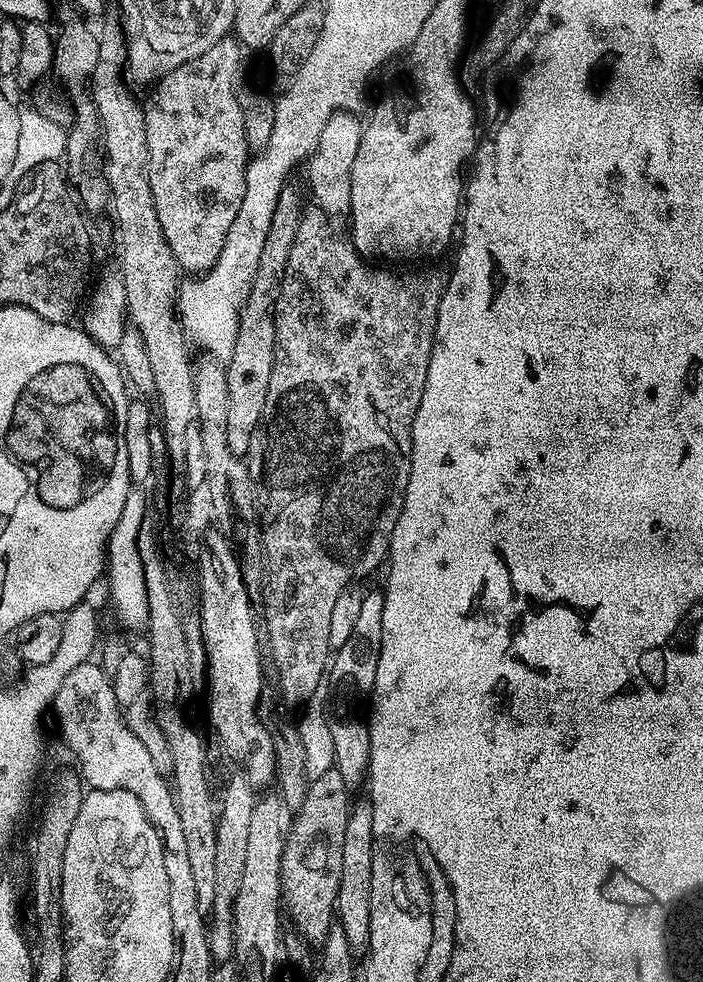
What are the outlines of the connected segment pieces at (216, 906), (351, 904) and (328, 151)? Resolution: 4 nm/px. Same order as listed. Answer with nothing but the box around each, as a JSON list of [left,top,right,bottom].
[[208,774,254,961],[336,798,374,958],[306,112,364,226]]

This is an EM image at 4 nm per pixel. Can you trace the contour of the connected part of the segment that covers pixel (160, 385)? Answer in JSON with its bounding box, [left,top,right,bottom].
[90,23,196,470]

